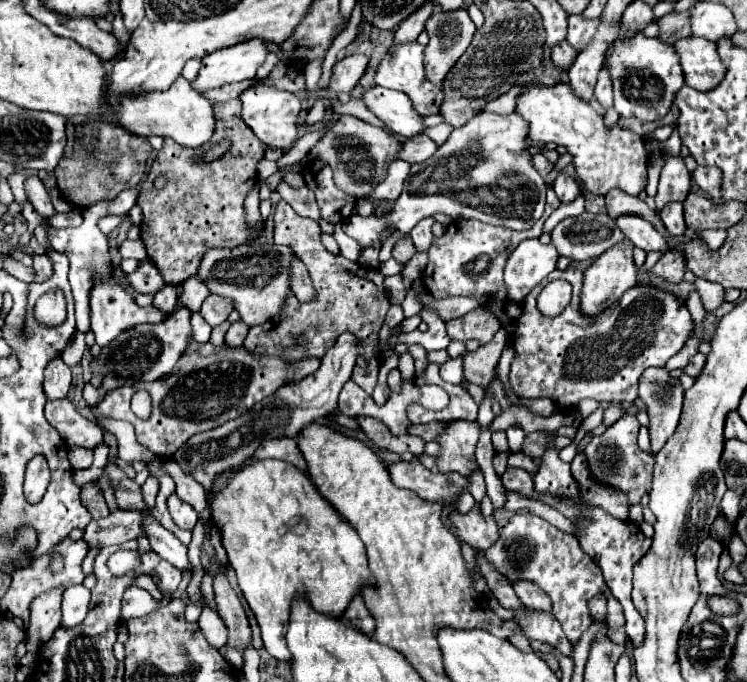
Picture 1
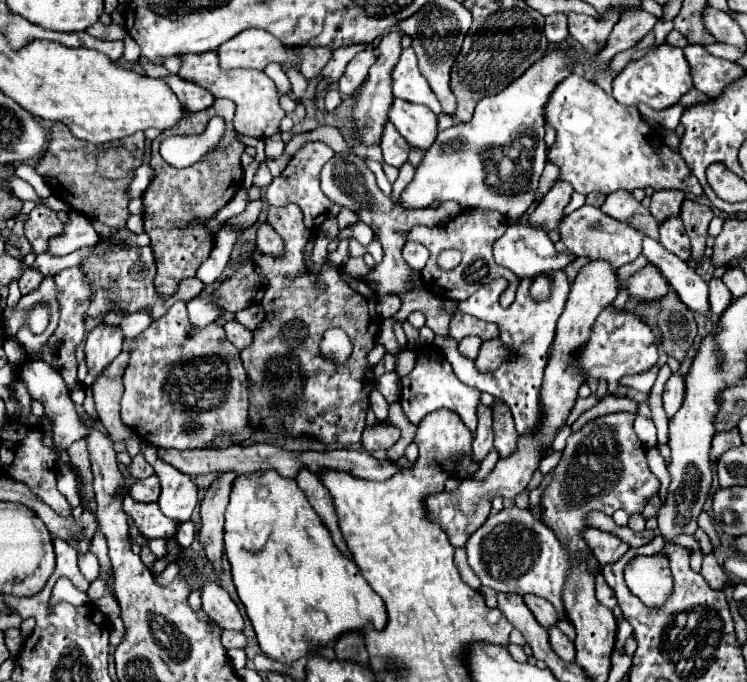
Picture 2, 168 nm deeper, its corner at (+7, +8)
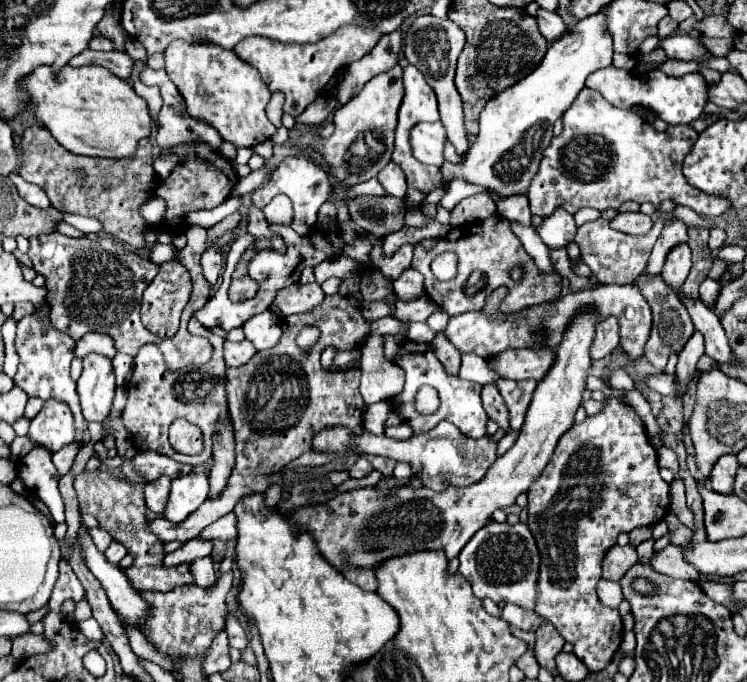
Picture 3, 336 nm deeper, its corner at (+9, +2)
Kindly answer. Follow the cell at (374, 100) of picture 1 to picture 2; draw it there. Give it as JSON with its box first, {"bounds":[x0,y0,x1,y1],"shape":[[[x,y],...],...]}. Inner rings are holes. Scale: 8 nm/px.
{"bounds":[391,99,437,151],"shape":[[[395,99],[391,105],[391,123],[409,145],[423,151],[427,151],[427,147],[431,147],[437,137],[437,115],[423,105]]]}

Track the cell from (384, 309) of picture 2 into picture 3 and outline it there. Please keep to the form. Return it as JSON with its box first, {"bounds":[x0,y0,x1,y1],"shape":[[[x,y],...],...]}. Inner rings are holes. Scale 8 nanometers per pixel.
{"bounds":[393,295,439,323],"shape":[[[421,295],[417,301],[411,301],[411,303],[397,301],[393,317],[397,317],[399,321],[407,321],[407,323],[409,321],[425,321],[437,309],[439,307],[427,295]]]}

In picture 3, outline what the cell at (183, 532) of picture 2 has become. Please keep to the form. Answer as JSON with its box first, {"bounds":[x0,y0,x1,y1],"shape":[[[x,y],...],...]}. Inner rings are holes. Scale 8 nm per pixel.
{"bounds":[197,513,237,541],"shape":[[[229,513],[229,515],[223,515],[221,519],[217,519],[215,523],[207,525],[207,527],[203,529],[203,533],[201,533],[197,539],[233,541],[233,539],[237,537],[235,533],[237,533],[237,527],[235,527],[235,517],[233,517],[233,513]]]}

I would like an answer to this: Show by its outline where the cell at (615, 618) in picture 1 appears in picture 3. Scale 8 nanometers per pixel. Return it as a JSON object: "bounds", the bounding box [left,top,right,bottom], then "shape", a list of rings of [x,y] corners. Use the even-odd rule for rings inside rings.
{"bounds":[597,579,623,607],"shape":[[[601,579],[597,583],[597,595],[605,607],[619,607],[619,603],[623,601],[621,585],[615,581],[607,581],[607,579]]]}

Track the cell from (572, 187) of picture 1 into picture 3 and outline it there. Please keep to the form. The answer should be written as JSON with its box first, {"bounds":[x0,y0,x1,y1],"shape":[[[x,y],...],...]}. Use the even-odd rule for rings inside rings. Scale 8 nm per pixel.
{"bounds":[535,209,577,249],"shape":[[[555,209],[553,215],[543,217],[541,225],[535,227],[535,231],[543,239],[543,243],[549,245],[549,249],[557,249],[557,247],[565,247],[569,241],[573,241],[577,225],[575,225],[571,213],[565,213],[563,209]]]}

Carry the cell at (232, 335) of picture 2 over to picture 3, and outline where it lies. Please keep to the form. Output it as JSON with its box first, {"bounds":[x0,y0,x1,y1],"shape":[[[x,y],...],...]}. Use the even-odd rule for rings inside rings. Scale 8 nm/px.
{"bounds":[225,339,255,367],"shape":[[[243,339],[243,341],[225,341],[225,363],[229,367],[239,367],[243,363],[247,363],[253,355],[255,355],[255,347],[251,341]]]}

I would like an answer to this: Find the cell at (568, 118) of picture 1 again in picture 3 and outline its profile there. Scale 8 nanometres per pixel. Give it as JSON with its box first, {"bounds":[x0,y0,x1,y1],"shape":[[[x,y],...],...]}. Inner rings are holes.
{"bounds":[527,87,729,217],"shape":[[[589,87],[581,89],[581,93],[575,97],[573,105],[567,109],[567,113],[563,113],[561,119],[563,131],[559,137],[553,137],[551,145],[543,151],[539,171],[533,177],[527,193],[531,213],[547,217],[549,213],[553,213],[555,207],[563,207],[569,213],[575,213],[579,207],[593,207],[605,211],[609,207],[619,209],[625,201],[651,201],[659,205],[663,199],[671,199],[677,205],[685,205],[703,217],[717,217],[729,209],[727,199],[719,199],[701,193],[699,189],[693,189],[681,173],[681,161],[697,139],[697,131],[693,131],[689,125],[671,125],[669,133],[659,133],[639,115],[613,107],[609,101],[605,101],[605,97],[601,97],[601,93]]]}

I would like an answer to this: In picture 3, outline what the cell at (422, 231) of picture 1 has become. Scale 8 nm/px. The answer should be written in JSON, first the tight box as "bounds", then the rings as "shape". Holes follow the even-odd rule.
{"bounds":[393,267,425,301],"shape":[[[409,267],[409,269],[405,269],[405,273],[401,273],[401,277],[397,281],[393,281],[393,289],[399,295],[399,299],[411,301],[411,299],[421,297],[425,293],[423,277],[417,269]]]}

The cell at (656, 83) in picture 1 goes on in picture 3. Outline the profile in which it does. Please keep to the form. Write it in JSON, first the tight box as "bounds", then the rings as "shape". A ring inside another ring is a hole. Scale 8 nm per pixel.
{"bounds":[587,67,707,125],"shape":[[[605,67],[599,69],[597,73],[591,73],[587,77],[587,87],[599,91],[613,107],[619,109],[629,109],[633,105],[641,105],[645,109],[655,111],[665,123],[677,125],[677,123],[691,123],[699,119],[703,113],[703,105],[707,101],[707,83],[699,73],[687,73],[683,77],[671,77],[665,75],[663,71],[655,69],[649,71],[649,75],[635,75],[625,69],[617,67]]]}

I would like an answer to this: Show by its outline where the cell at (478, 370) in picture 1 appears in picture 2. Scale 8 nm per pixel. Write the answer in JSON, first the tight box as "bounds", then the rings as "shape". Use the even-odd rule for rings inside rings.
{"bounds":[475,339,513,371],"shape":[[[491,339],[481,345],[475,365],[479,367],[479,371],[495,371],[501,363],[511,361],[511,357],[513,357],[511,349],[507,349],[499,339]]]}

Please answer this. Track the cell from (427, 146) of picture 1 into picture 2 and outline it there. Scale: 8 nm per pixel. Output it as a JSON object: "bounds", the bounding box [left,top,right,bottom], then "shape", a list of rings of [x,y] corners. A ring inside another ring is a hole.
{"bounds":[381,123,409,169],"shape":[[[387,123],[385,127],[381,149],[383,149],[383,161],[387,165],[393,165],[395,169],[401,169],[401,165],[407,161],[409,143],[395,131],[393,123]]]}

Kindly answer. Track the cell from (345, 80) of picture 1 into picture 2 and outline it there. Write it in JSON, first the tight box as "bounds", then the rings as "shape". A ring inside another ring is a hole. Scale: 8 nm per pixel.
{"bounds":[337,49,377,97],"shape":[[[369,49],[361,51],[359,55],[355,55],[355,57],[349,61],[349,65],[347,65],[345,75],[343,75],[343,77],[339,79],[339,83],[337,83],[339,91],[341,91],[345,97],[351,97],[351,95],[363,85],[363,81],[367,79],[369,67],[371,67],[375,61],[377,61],[377,57],[375,57],[375,53],[371,53]]]}

